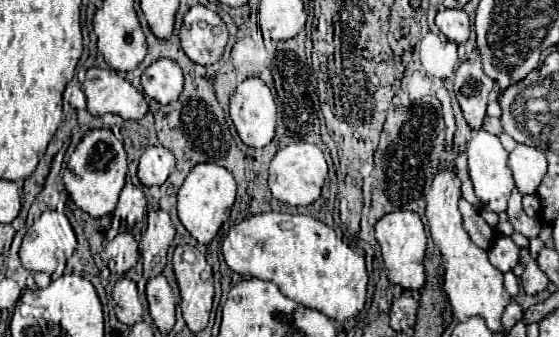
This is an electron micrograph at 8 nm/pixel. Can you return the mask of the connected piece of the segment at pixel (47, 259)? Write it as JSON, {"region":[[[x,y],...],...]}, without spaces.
{"region":[[[46,210],[22,238],[20,260],[28,272],[54,274],[58,258],[68,260],[74,250],[76,234],[68,218],[56,210]]]}

